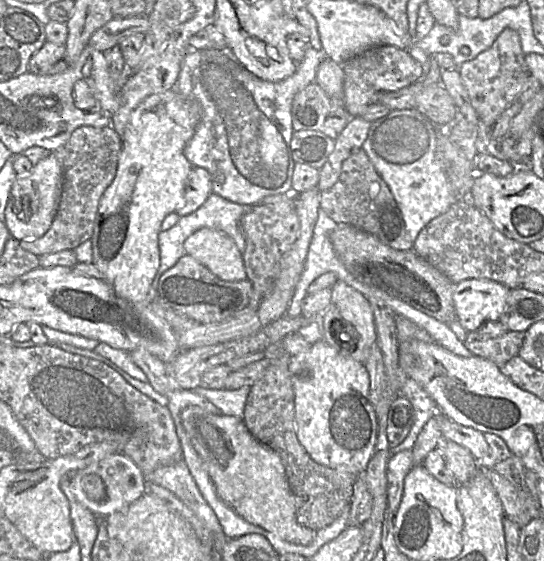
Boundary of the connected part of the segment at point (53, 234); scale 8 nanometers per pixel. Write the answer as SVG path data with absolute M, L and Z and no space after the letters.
M82 126L73 131L69 140L64 145L49 152L58 160L63 176L57 212L49 230L42 237L31 240L20 240L20 246L36 256L42 256L62 250L74 250L80 244L91 239L99 203L103 193L115 178L121 149L122 138L114 128Z

